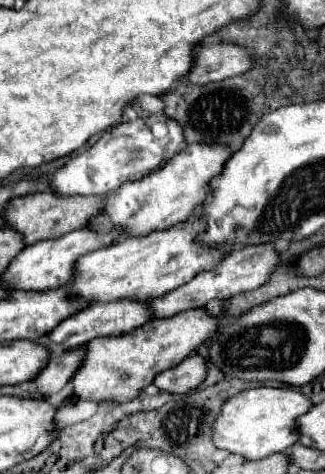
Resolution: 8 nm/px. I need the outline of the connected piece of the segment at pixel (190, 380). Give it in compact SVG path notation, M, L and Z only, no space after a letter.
M193 354L193 356L187 356L175 368L161 372L153 384L165 392L185 394L197 388L205 378L207 378L207 360L199 354Z

